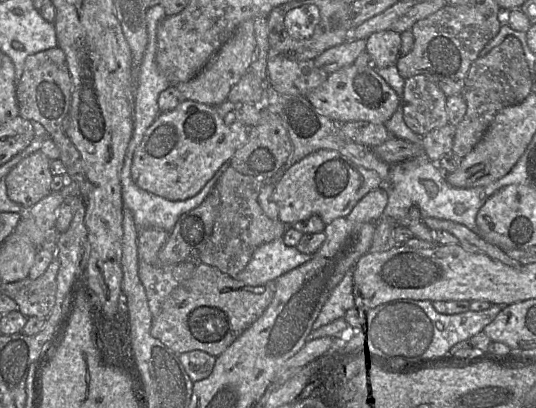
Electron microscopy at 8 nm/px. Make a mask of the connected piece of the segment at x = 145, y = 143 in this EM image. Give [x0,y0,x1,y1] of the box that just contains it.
[132,99,248,201]

